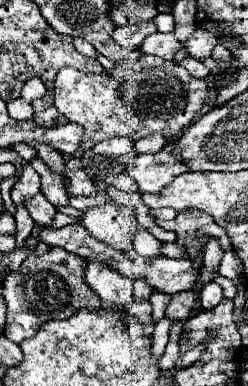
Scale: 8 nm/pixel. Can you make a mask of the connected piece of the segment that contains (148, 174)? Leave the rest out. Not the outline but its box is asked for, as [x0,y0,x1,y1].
[129,144,187,194]

